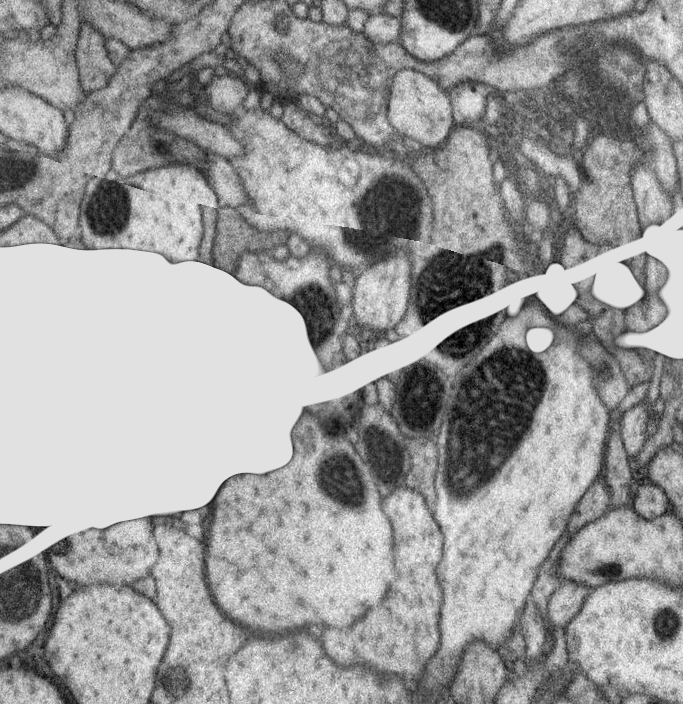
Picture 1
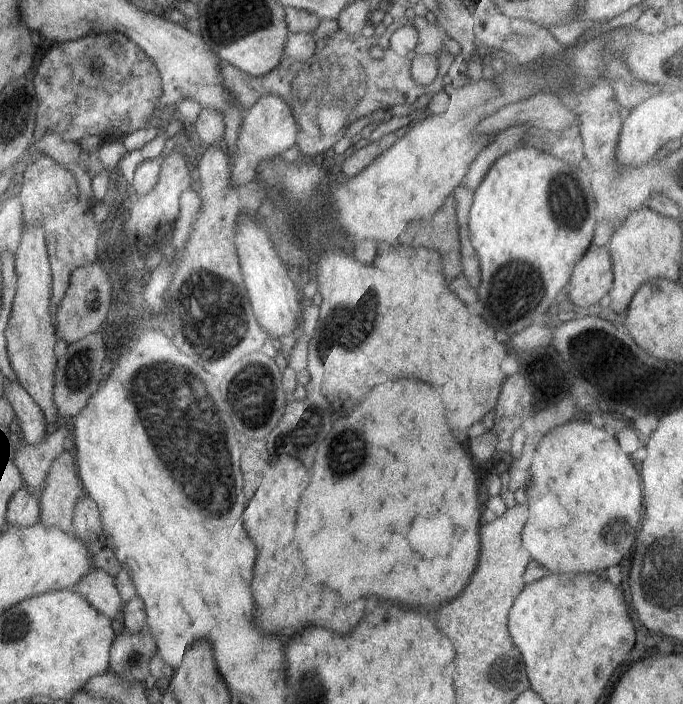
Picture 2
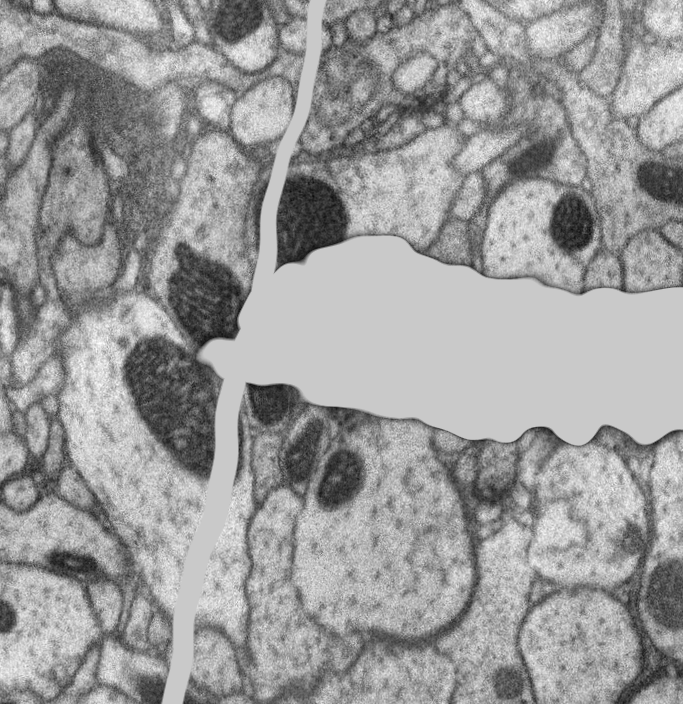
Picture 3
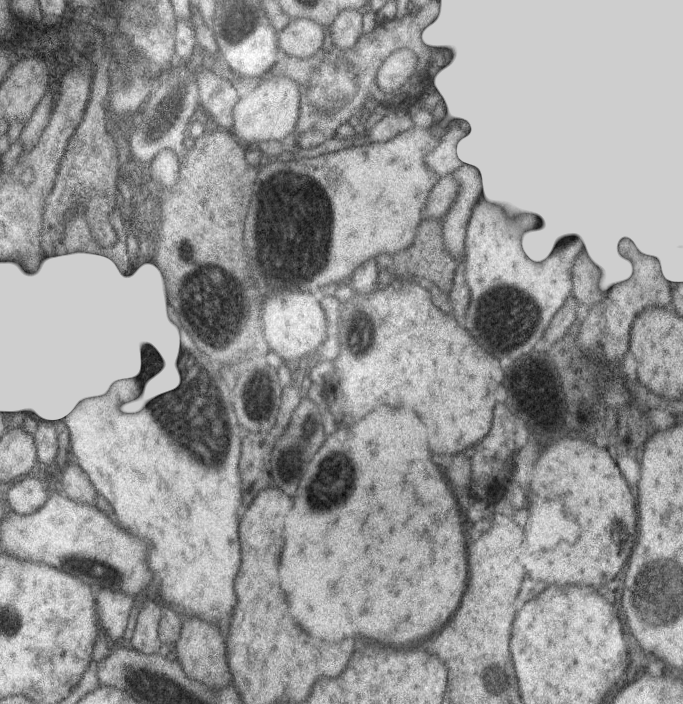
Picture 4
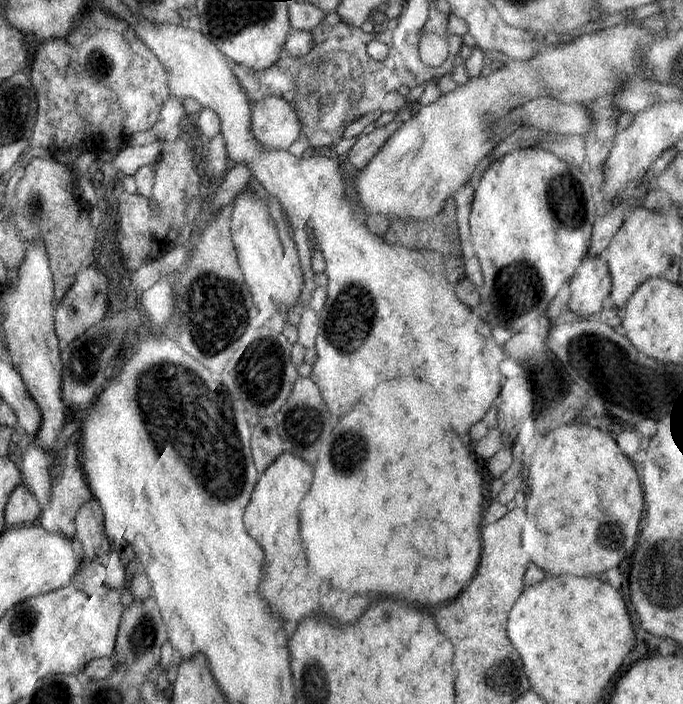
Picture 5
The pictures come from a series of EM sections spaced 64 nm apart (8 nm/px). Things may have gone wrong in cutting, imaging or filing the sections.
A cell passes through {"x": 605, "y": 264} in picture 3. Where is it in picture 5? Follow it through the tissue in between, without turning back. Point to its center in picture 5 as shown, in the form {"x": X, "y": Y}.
{"x": 591, "y": 282}

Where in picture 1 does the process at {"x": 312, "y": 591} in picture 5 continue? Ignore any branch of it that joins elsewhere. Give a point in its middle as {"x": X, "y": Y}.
{"x": 398, "y": 640}

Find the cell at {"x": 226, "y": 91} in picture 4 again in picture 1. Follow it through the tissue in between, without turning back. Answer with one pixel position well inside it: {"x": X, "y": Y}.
{"x": 468, "y": 100}

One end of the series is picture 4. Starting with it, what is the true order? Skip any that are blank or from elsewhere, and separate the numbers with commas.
4, 3, 1, 2, 5

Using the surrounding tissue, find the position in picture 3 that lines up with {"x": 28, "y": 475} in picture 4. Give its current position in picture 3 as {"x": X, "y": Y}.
{"x": 21, "y": 473}

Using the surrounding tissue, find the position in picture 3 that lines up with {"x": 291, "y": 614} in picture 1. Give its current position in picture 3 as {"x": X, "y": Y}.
{"x": 391, "y": 614}

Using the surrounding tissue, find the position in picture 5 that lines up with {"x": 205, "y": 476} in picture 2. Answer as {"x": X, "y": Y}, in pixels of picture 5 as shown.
{"x": 214, "y": 456}

